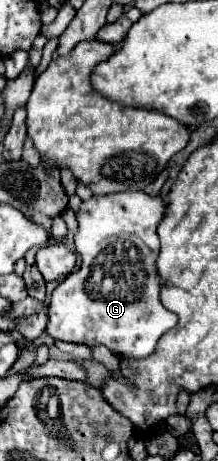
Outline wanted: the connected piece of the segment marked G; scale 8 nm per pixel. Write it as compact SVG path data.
M123 191L123 193L117 193L117 195L93 195L89 201L81 203L81 211L77 213L77 221L79 221L79 231L75 235L75 247L77 247L77 253L81 255L81 267L77 271L73 271L71 275L67 275L59 285L57 289L53 291L53 297L51 297L51 305L49 305L49 323L47 323L47 333L53 337L53 339L61 339L61 341L73 341L73 343L83 343L83 345L89 345L89 347L97 347L97 345L103 345L107 349L111 349L113 353L117 353L119 357L129 357L129 359L145 359L149 357L159 339L175 327L175 315L171 311L167 311L165 307L161 307L161 279L159 279L159 273L157 273L157 267L155 267L155 261L157 261L157 255L159 255L159 235L157 235L157 227L159 223L163 221L163 215L165 215L165 207L167 203L163 201L161 195L147 195L145 191Z

